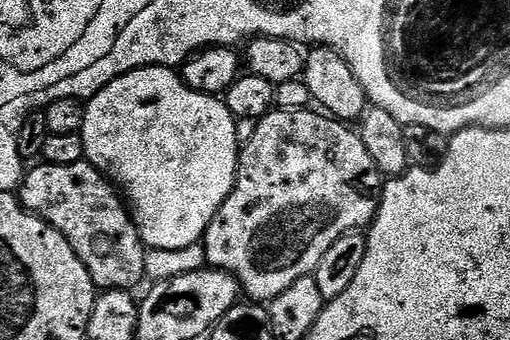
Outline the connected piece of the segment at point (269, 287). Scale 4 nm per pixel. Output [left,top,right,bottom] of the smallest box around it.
[201,108,384,304]

